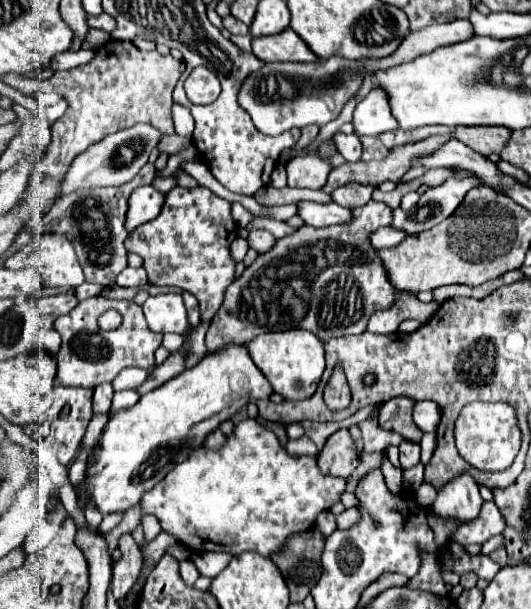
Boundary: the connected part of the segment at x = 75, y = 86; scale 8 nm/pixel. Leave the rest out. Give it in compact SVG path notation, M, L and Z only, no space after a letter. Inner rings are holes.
M109 41L97 49L93 61L73 69L55 71L53 77L45 81L43 89L61 93L69 103L69 109L51 125L51 143L29 181L25 195L27 203L37 207L37 213L45 215L55 199L59 179L75 155L115 131L129 129L137 123L149 123L161 133L171 135L175 129L171 117L171 93L183 71L183 61L171 55L161 55L159 51L139 51L131 41Z

